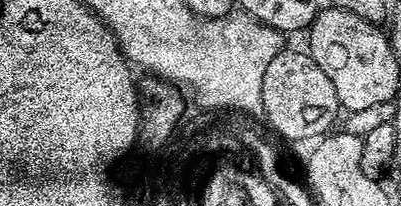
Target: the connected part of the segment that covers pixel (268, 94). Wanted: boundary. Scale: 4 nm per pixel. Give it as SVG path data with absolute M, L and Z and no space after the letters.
M283 48L281 53L268 63L268 71L264 71L264 87L262 88L262 98L264 99L264 121L267 121L280 136L286 141L306 141L309 137L313 139L321 138L329 134L334 120L340 114L336 87L332 87L332 82L328 80L328 75L316 67L316 63L310 58L309 52L298 49Z

